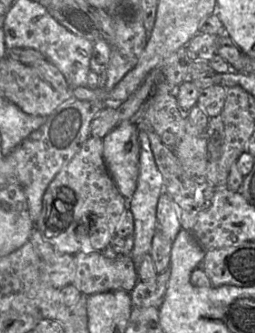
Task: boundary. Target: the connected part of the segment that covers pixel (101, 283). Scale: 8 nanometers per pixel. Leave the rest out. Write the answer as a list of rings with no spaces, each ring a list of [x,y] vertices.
[[[103,252],[75,254],[76,273],[72,284],[85,295],[122,290],[131,292],[139,281],[129,256],[107,258]]]

